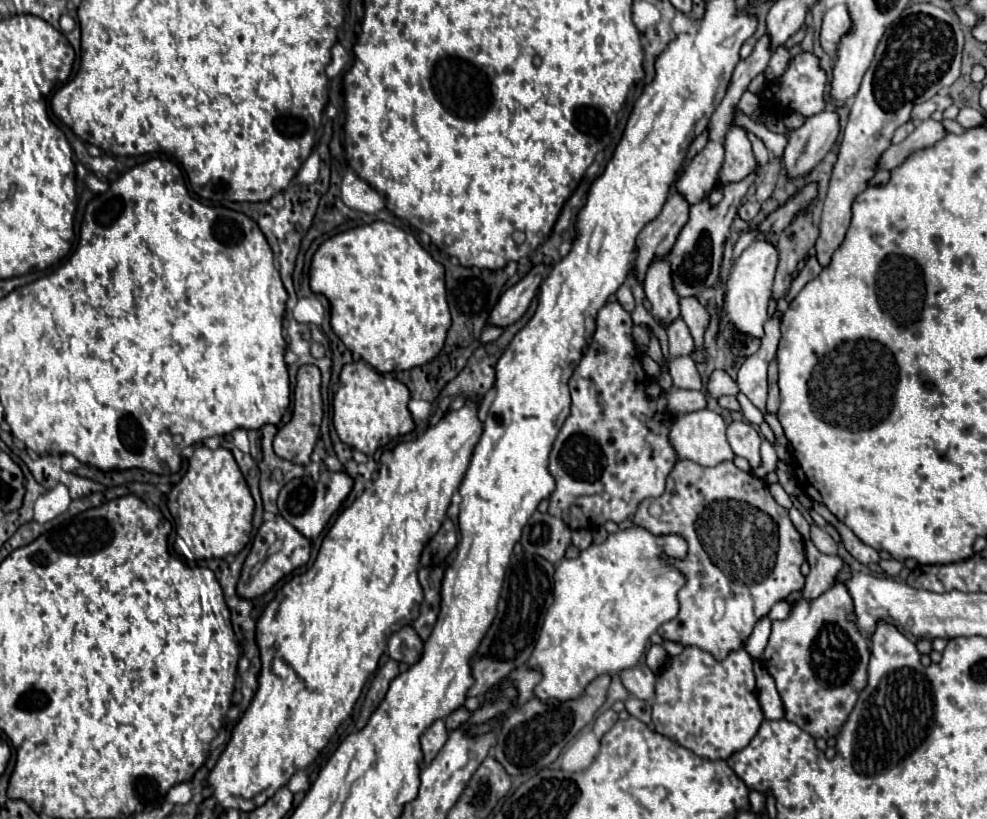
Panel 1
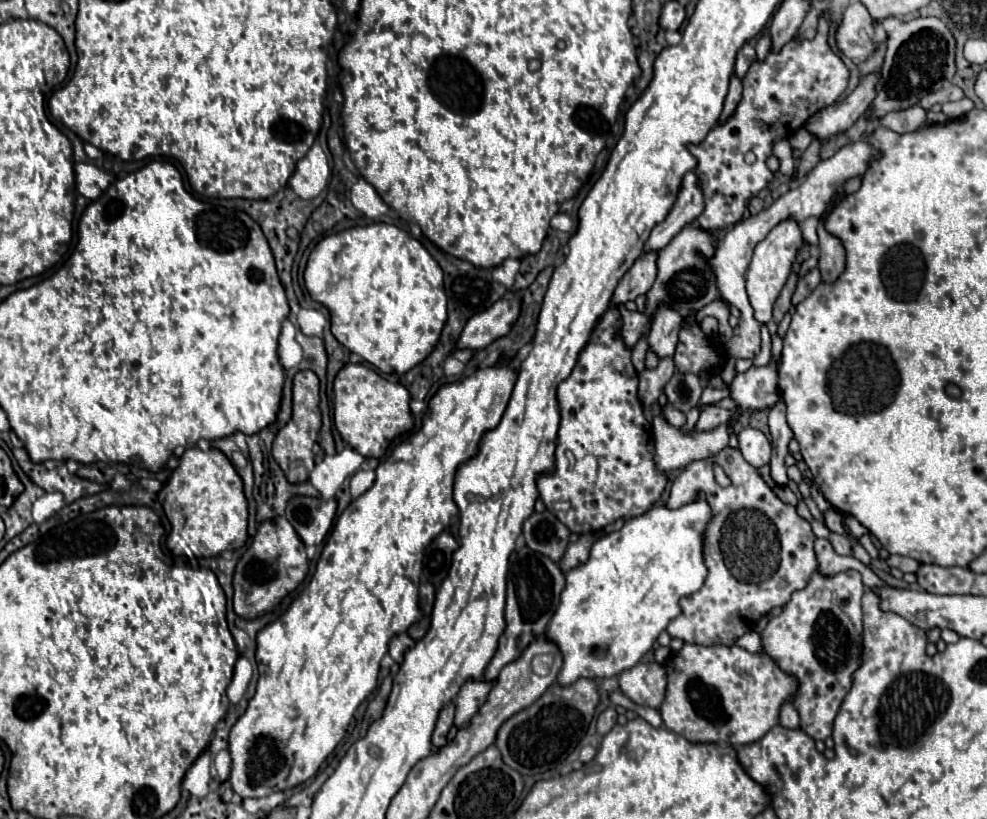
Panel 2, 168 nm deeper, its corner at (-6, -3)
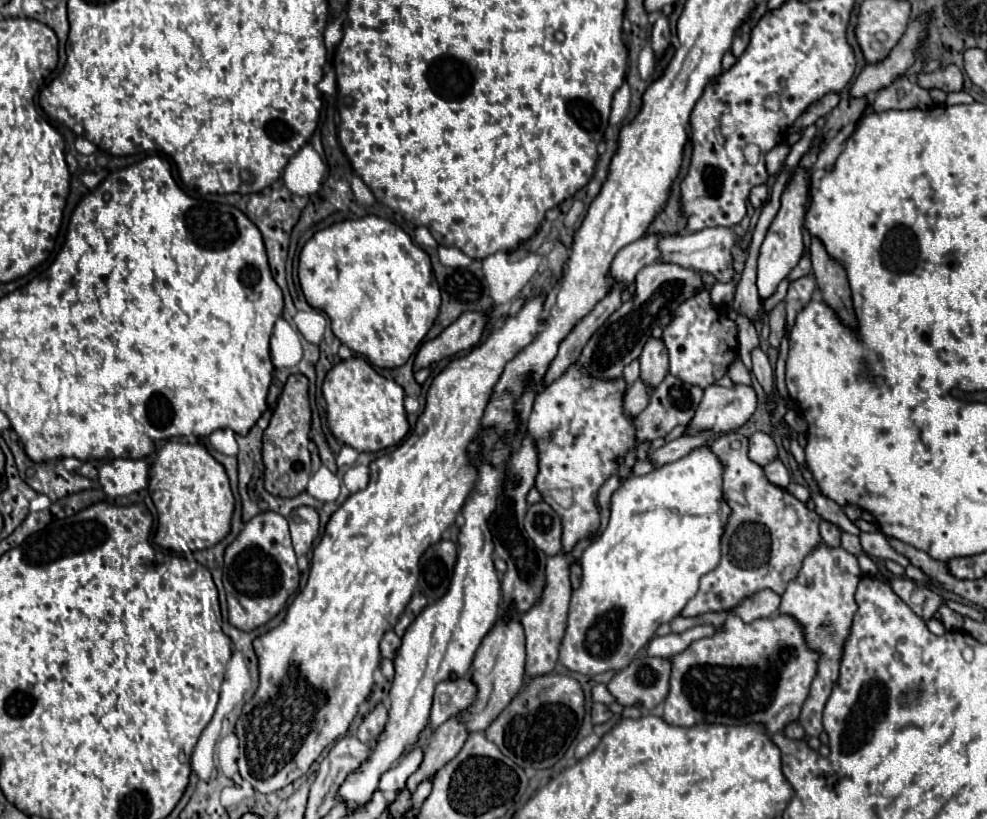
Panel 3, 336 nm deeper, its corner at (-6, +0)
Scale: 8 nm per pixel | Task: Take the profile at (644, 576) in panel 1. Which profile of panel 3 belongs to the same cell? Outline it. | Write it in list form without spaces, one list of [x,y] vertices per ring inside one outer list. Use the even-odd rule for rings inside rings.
[[[707,445],[707,447],[697,447],[695,451],[691,451],[691,455],[685,455],[683,459],[677,459],[677,461],[667,463],[663,467],[657,467],[655,471],[651,471],[651,475],[631,475],[619,485],[617,491],[613,491],[611,503],[609,503],[609,523],[607,523],[605,531],[601,533],[601,537],[597,541],[593,541],[583,551],[583,557],[581,557],[581,567],[583,567],[581,587],[577,591],[573,591],[573,595],[571,595],[567,629],[565,629],[565,635],[563,635],[563,643],[559,647],[559,663],[561,665],[565,665],[571,671],[583,673],[583,675],[597,675],[597,673],[603,673],[603,671],[609,671],[609,669],[619,671],[619,669],[627,667],[633,661],[633,657],[637,655],[637,651],[651,641],[651,637],[655,635],[655,629],[661,623],[669,623],[675,615],[679,615],[683,611],[687,601],[697,593],[701,575],[713,571],[719,565],[719,559],[721,559],[721,535],[723,535],[723,527],[727,525],[727,519],[731,515],[731,507],[723,499],[721,475],[723,475],[723,463],[719,461],[719,457]]]

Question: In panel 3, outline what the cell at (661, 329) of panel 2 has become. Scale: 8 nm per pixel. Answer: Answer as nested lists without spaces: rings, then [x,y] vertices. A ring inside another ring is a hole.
[[[649,339],[643,347],[643,353],[639,355],[639,363],[641,363],[639,379],[643,379],[643,383],[647,383],[647,387],[651,387],[653,391],[669,373],[669,357],[663,341]]]

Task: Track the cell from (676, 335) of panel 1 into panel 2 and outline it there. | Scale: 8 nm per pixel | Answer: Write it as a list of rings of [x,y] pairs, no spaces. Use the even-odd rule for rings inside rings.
[[[661,358],[659,366],[655,370],[645,370],[639,376],[639,398],[645,406],[653,404],[659,398],[661,388],[667,384],[667,380],[675,372],[675,360],[673,358]]]

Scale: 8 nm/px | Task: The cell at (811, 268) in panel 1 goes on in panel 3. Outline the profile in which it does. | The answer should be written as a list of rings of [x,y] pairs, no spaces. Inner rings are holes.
[[[805,275],[805,277],[801,277],[789,285],[789,291],[785,297],[787,329],[791,329],[795,325],[797,313],[811,301],[813,293],[815,293],[815,277],[813,275]]]

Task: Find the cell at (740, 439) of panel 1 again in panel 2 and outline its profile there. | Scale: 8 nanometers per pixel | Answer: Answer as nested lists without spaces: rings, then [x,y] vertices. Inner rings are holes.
[[[743,428],[737,434],[737,438],[739,438],[739,450],[741,450],[743,458],[751,466],[759,468],[759,466],[769,462],[769,458],[771,458],[771,444],[769,444],[769,440],[765,438],[763,432],[759,432],[755,428]]]

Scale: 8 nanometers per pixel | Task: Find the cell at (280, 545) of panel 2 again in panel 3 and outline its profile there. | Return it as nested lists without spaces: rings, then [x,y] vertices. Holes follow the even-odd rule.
[[[265,511],[247,521],[237,539],[225,549],[223,585],[227,591],[229,623],[241,631],[253,631],[271,621],[299,587],[297,557],[291,545],[287,519],[275,511]]]

